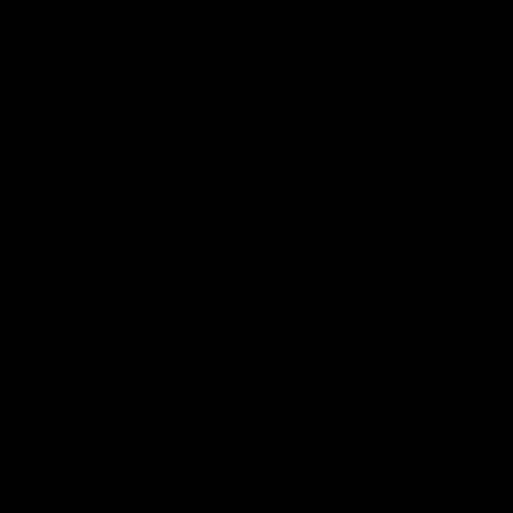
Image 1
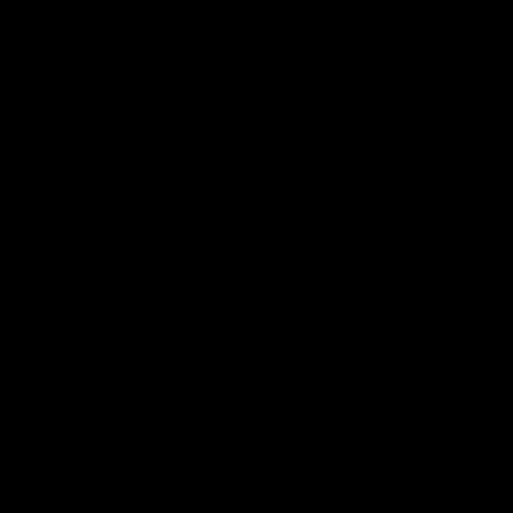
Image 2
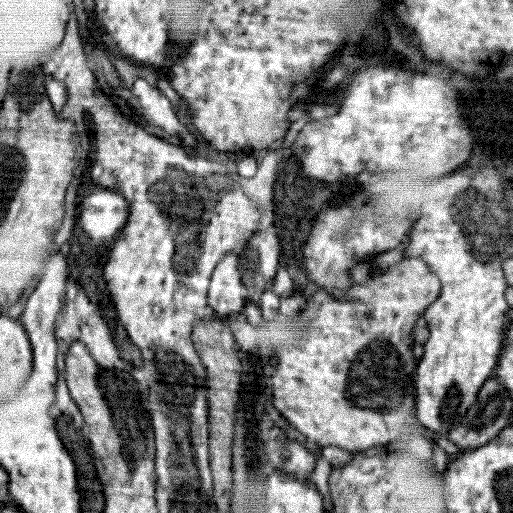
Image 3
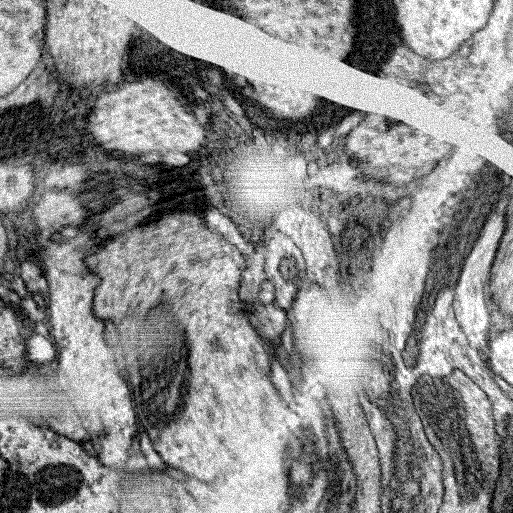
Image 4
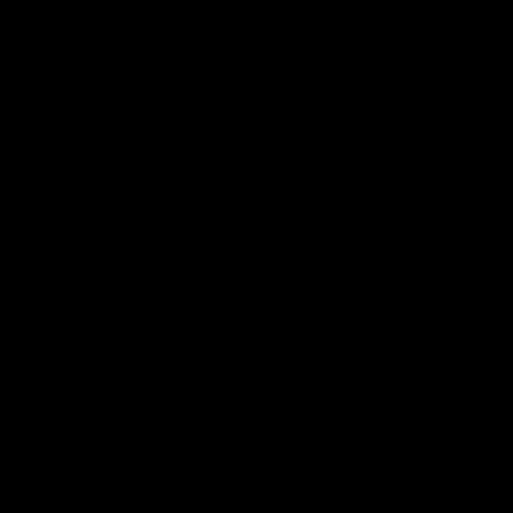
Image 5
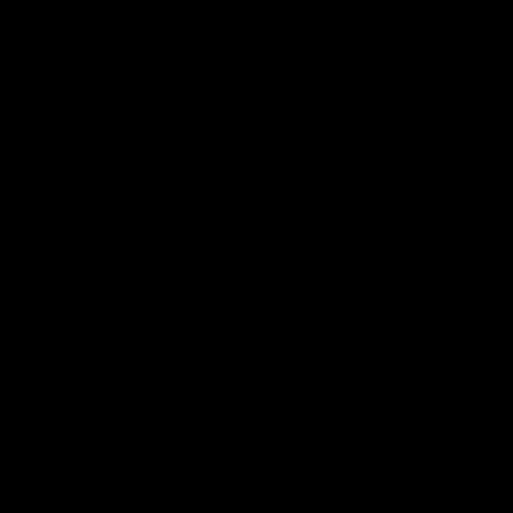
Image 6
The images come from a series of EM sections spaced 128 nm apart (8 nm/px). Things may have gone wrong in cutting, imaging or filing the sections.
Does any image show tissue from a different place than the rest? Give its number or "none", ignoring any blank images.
none

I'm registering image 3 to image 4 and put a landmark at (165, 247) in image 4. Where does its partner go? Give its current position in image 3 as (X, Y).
(379, 272)

